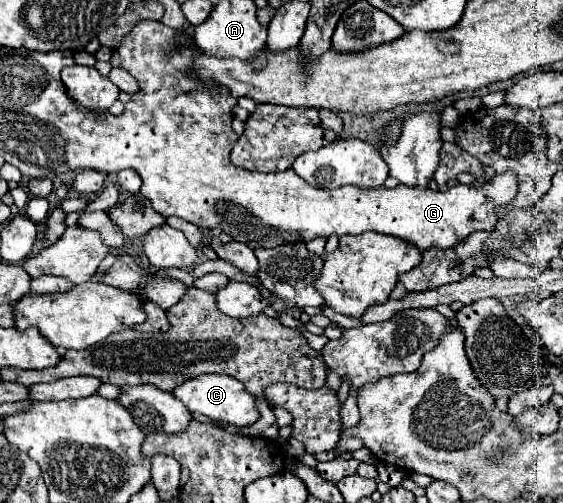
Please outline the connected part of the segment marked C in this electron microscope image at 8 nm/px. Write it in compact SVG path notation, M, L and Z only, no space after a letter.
M200 375L194 377L182 385L178 385L178 389L174 389L174 397L180 399L190 411L198 411L214 421L222 421L234 427L246 427L252 425L260 419L260 411L256 407L256 397L250 395L244 385L228 375Z

